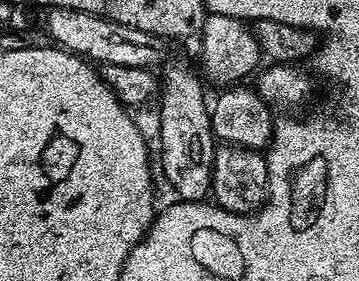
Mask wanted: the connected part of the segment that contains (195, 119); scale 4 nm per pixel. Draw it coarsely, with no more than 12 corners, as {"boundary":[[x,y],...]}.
{"boundary":[[162,70],[159,157],[181,201],[211,193],[217,138],[198,72]]}

